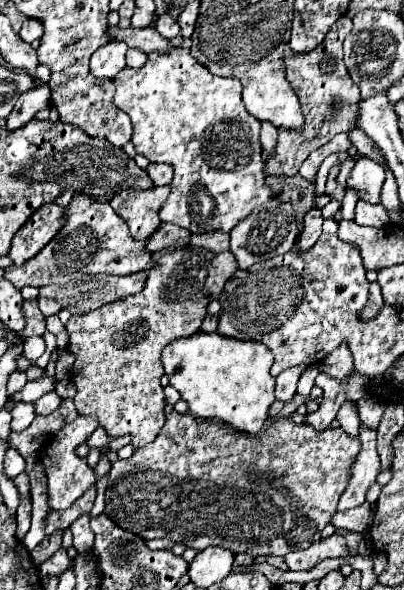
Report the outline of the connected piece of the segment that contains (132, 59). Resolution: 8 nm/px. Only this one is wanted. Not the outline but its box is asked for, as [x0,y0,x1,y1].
[127,48,147,68]

